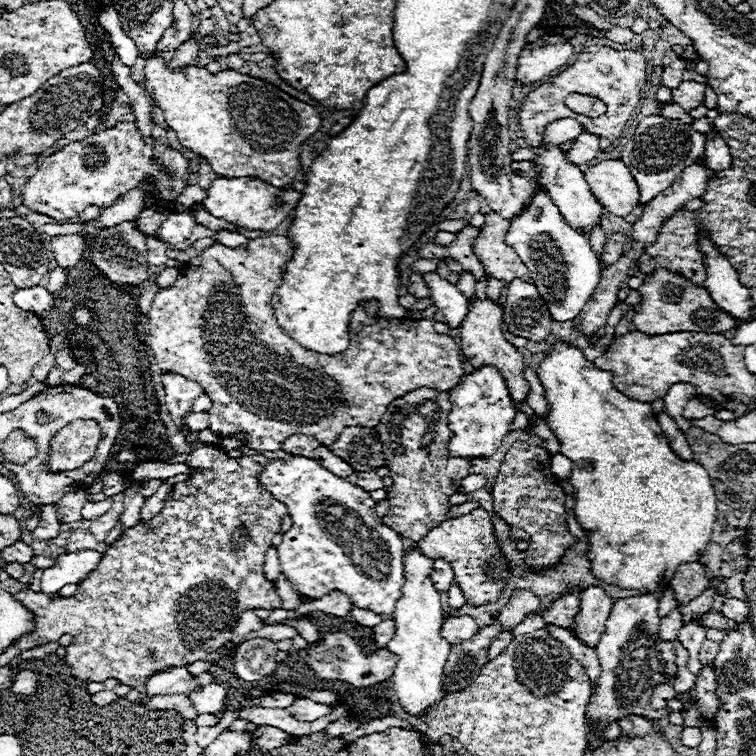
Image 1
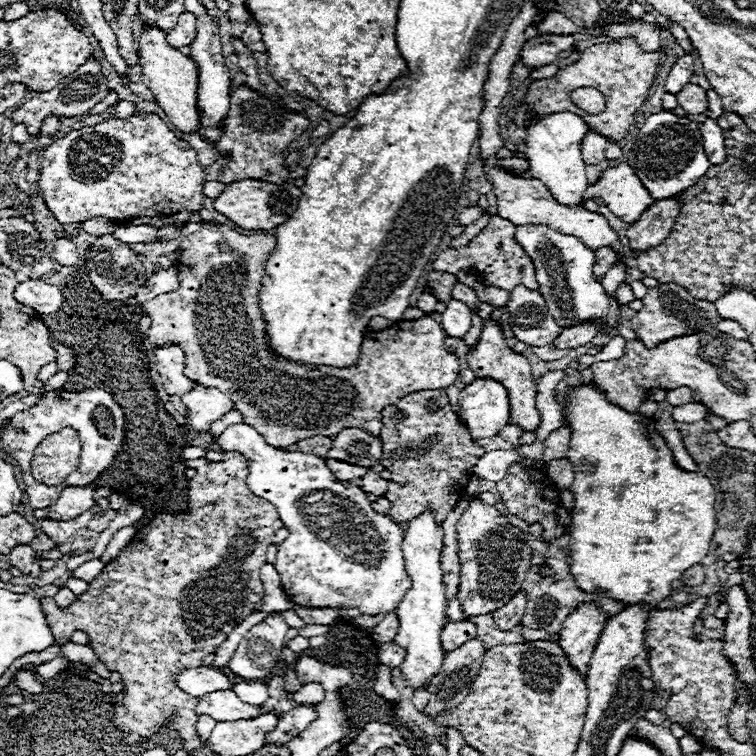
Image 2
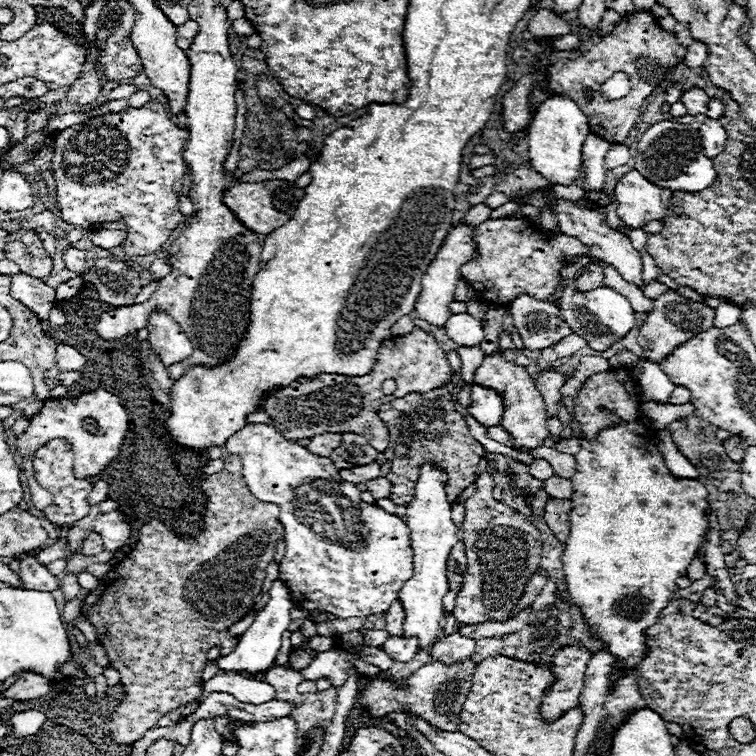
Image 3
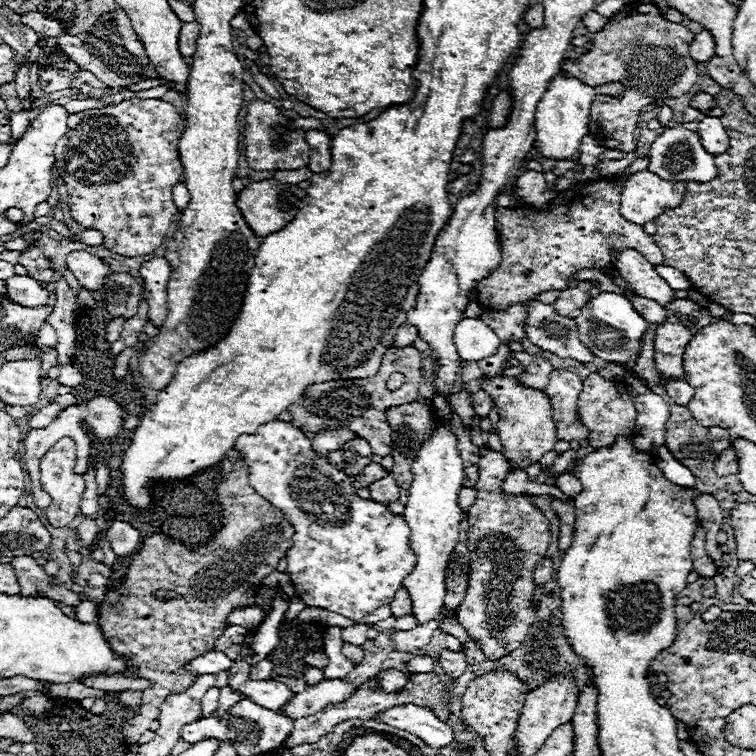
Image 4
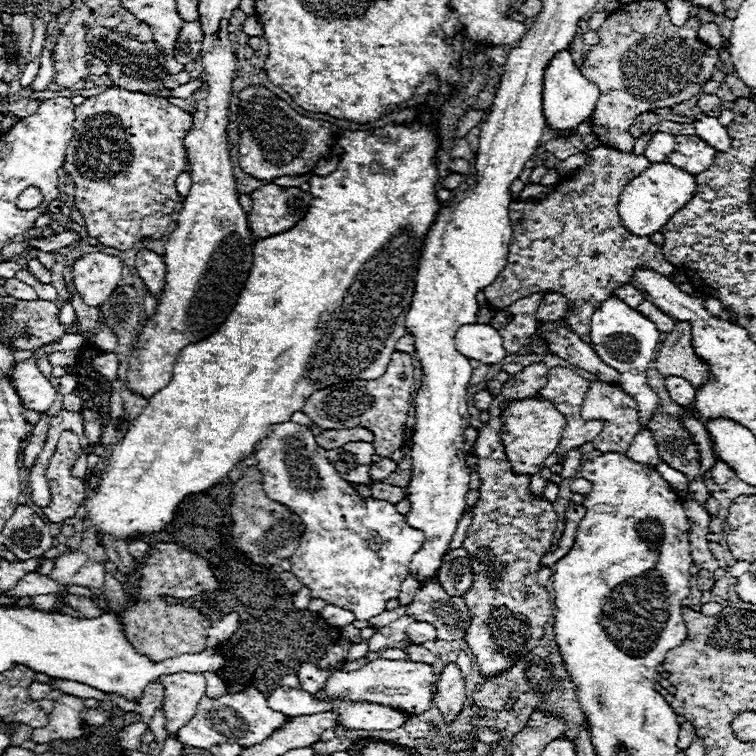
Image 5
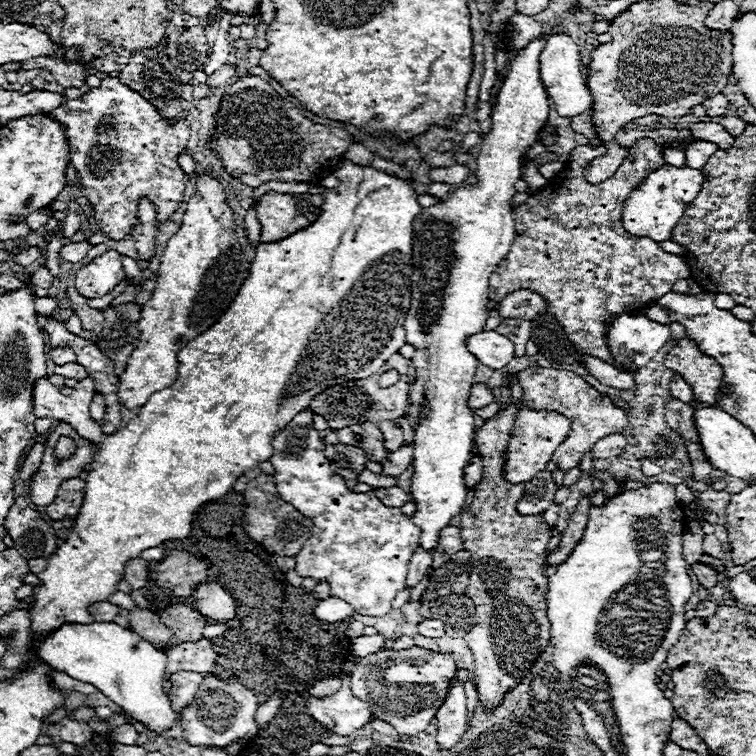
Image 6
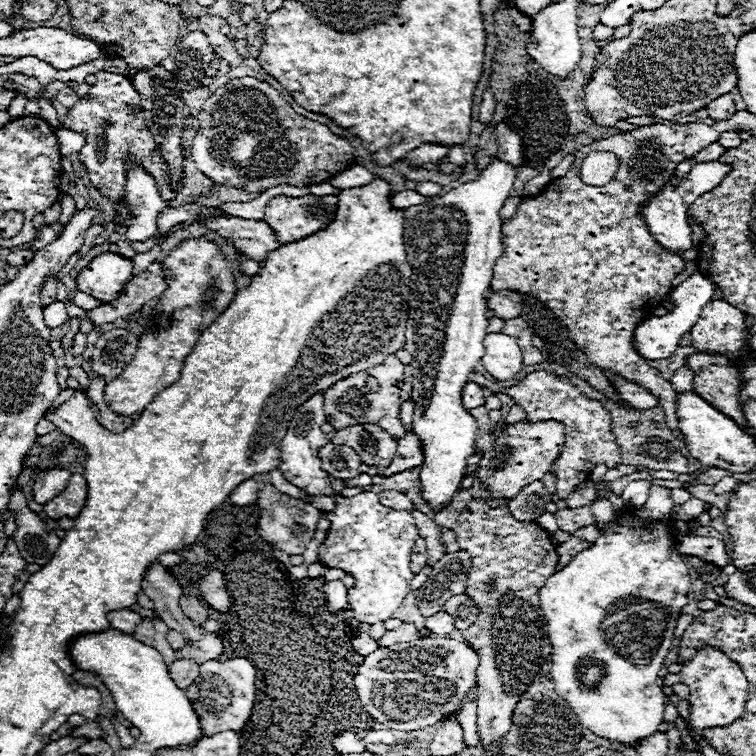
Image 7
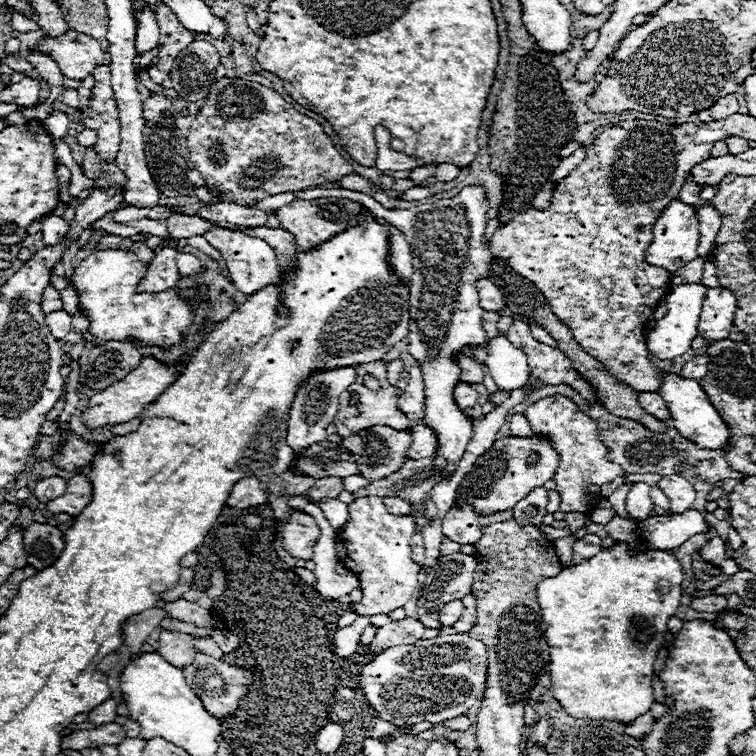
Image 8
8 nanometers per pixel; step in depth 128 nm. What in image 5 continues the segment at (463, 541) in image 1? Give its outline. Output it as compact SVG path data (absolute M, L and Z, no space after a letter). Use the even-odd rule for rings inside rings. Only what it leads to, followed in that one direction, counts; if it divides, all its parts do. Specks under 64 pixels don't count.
M530 364L520 374L514 374L502 386L500 394L494 398L492 406L488 408L490 422L478 428L478 440L476 440L474 452L478 456L480 498L474 506L474 518L468 528L466 540L462 544L472 558L472 570L474 570L472 586L464 594L466 606L470 610L470 626L466 630L464 640L468 642L472 654L476 656L478 668L484 674L484 678L490 678L490 676L496 676L504 670L510 670L524 654L528 654L528 650L536 648L540 638L544 636L544 626L548 624L548 620L552 616L550 594L546 592L544 586L540 586L536 582L536 574L538 574L542 554L552 548L558 516L548 500L532 500L530 490L528 490L530 476L516 476L512 472L512 466L506 458L504 444L500 442L500 430L504 428L502 412L506 410L506 404L510 400L522 400L522 398L536 396L536 392L546 384L546 376L548 376L548 368L544 364Z

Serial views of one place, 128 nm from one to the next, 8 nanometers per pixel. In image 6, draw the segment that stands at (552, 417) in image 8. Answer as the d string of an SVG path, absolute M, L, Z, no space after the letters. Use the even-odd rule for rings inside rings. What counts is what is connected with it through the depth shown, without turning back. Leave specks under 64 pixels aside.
M528 368L524 372L518 372L518 384L522 386L522 406L530 410L546 410L546 412L558 412L570 420L570 432L568 438L556 448L552 462L562 470L568 472L574 466L580 466L580 460L586 452L594 448L594 444L614 432L620 432L628 422L624 416L624 410L618 408L608 396L602 396L592 386L588 386L580 376L568 370L556 370L556 368Z

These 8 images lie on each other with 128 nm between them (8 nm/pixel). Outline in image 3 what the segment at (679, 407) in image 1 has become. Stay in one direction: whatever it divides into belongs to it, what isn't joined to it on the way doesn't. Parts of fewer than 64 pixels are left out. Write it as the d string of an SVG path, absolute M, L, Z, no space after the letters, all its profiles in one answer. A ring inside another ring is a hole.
M676 386L668 398L670 404L686 404L690 402L690 390L684 388L684 386Z

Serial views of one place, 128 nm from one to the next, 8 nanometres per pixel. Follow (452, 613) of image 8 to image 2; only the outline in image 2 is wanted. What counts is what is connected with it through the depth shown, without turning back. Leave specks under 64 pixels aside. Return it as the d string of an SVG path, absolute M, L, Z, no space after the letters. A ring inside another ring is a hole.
M392 642L378 646L378 660L380 660L380 664L396 668L396 666L400 666L404 662L404 658L406 658L406 650L396 646L396 644L392 644Z

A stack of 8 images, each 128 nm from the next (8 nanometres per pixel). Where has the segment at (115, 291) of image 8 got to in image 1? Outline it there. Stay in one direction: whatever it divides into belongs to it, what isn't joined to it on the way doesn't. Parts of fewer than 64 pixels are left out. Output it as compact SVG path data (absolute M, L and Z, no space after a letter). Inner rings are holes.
M80 234L70 236L52 236L52 252L56 256L58 266L70 268L80 262L80 254L84 250L84 240Z

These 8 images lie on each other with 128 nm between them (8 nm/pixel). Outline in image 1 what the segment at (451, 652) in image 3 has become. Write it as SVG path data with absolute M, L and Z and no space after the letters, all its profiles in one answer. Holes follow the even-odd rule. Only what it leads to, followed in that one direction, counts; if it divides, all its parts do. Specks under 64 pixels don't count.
M448 616L448 618L444 618L440 634L450 644L460 644L460 642L472 638L472 634L476 634L476 630L478 630L478 626L470 616Z

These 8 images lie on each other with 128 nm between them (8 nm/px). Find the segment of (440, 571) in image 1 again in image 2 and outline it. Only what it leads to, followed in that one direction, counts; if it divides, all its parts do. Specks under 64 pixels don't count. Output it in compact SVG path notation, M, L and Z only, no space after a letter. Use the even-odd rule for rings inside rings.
M460 500L454 510L444 520L444 548L442 549L442 570L446 582L446 598L452 600L458 592L458 576L460 576L460 560L458 560L458 542L456 542L456 524L462 516L462 510L468 508L468 500Z

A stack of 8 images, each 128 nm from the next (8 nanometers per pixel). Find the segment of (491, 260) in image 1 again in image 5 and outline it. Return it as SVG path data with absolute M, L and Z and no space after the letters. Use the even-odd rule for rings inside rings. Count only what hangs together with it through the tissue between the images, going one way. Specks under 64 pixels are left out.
M594 148L594 150L586 150L584 152L588 156L586 166L580 166L576 170L572 170L560 184L558 188L554 188L546 198L542 200L514 200L508 210L510 210L510 218L512 218L512 246L510 246L510 254L508 254L508 266L500 272L500 276L496 278L496 282L492 282L490 286L484 288L484 296L488 300L488 304L494 310L502 310L506 306L510 306L512 302L534 294L534 292L556 292L568 298L568 314L564 316L566 326L578 334L584 342L590 342L590 318L596 312L596 308L600 306L600 302L616 296L614 290L624 286L624 284L632 284L634 272L640 266L648 266L652 270L656 270L658 274L666 274L666 278L670 278L676 270L676 266L672 266L662 250L650 242L648 236L634 236L630 234L624 226L622 220L618 216L618 198L624 190L624 186L638 174L642 174L648 166L650 160L644 154L624 154L618 152L614 148Z

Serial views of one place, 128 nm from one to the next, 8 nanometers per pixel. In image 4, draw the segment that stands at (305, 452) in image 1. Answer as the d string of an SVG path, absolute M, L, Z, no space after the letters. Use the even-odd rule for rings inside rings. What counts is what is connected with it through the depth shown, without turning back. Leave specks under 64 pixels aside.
M320 430L312 438L312 446L316 452L328 454L332 450L338 450L340 446L344 446L352 438L356 438L356 432L350 432L350 430Z

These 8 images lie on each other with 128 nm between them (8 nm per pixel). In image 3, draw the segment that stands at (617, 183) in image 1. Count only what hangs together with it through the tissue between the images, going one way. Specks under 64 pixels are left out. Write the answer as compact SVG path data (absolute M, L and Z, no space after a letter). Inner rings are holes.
M636 170L624 174L614 188L618 216L630 228L642 228L650 220L664 218L670 198L672 190L648 182ZM551 184L550 188L555 192L558 198L572 202L578 202L585 195L585 191L576 185L563 186Z

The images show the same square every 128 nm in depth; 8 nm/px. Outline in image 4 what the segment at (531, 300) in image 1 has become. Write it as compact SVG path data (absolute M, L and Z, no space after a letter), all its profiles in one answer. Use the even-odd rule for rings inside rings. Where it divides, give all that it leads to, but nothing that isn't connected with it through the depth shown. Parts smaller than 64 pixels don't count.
M532 302L528 308L526 336L532 344L562 358L572 358L584 364L594 362L594 354L580 342L574 318L554 312L550 304Z

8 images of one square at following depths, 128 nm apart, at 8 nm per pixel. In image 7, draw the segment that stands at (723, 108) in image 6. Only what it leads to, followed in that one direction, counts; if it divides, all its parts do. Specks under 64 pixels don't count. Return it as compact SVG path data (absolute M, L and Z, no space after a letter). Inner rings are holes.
M724 94L724 96L716 98L714 102L710 102L706 106L706 110L708 110L712 120L724 120L724 118L730 118L736 112L736 104L734 104L732 94Z

